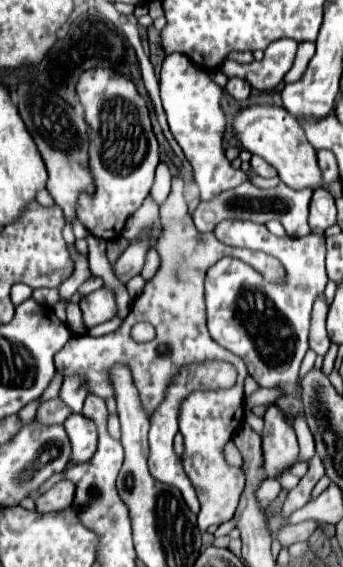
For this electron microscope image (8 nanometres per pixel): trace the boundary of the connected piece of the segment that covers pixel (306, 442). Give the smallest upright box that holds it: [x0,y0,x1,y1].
[294,410,314,462]

